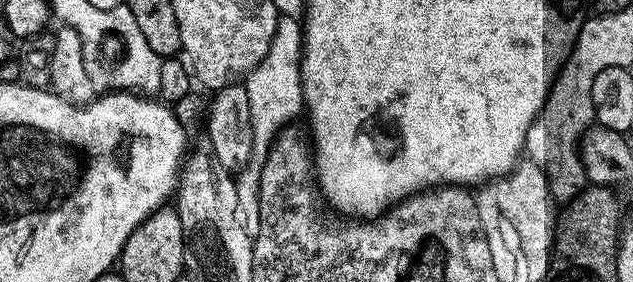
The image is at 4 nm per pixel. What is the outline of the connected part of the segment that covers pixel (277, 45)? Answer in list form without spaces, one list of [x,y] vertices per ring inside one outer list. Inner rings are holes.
[[[283,16],[278,19],[277,32],[270,39],[270,46],[259,64],[247,73],[244,83],[248,90],[249,113],[252,114],[253,157],[235,177],[237,204],[245,233],[250,239],[260,234],[259,182],[262,164],[271,142],[283,128],[289,127],[303,111],[302,48],[304,30],[297,17]]]

